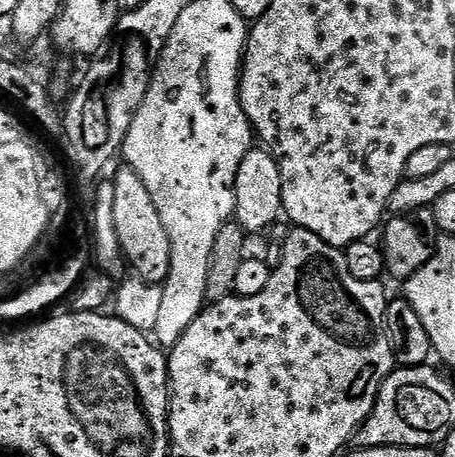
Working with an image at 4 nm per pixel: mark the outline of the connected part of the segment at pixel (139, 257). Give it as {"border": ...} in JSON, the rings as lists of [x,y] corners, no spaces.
{"border":[[[122,165],[121,171],[111,178],[115,192],[115,228],[119,236],[119,244],[124,261],[136,277],[145,282],[164,283],[167,272],[171,268],[171,240],[167,236],[167,228],[163,228],[163,219],[159,217],[159,208],[155,208],[155,200],[151,200],[151,192],[147,192],[147,184],[139,180],[139,176],[131,167]]]}

